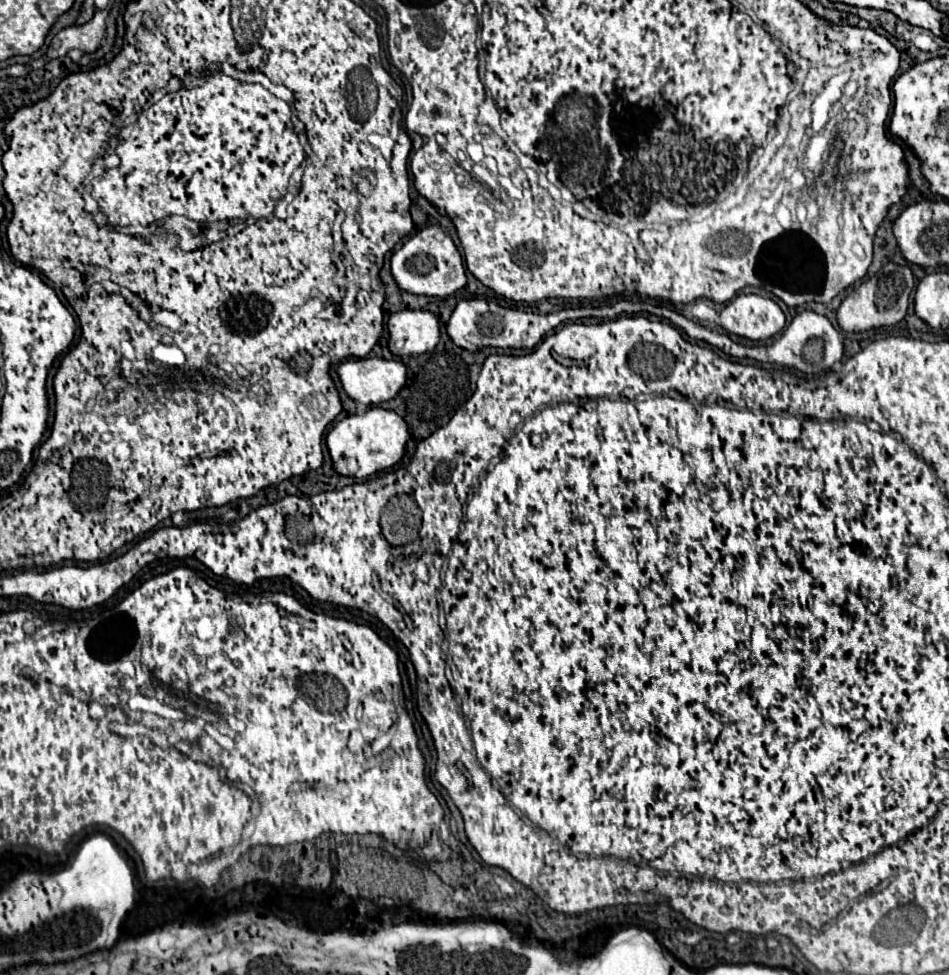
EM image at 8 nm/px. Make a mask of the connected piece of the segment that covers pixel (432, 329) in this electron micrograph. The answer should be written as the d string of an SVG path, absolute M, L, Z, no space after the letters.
M403 310L387 320L389 350L395 356L431 352L439 342L439 320L425 310Z

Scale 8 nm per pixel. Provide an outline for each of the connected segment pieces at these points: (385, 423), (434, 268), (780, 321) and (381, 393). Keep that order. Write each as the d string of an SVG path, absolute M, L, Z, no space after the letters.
M369 408L365 414L345 416L343 420L335 422L333 428L327 432L325 444L337 474L365 478L397 464L403 458L407 440L409 440L409 428L401 416L383 408Z
M427 226L415 232L399 250L395 250L391 254L391 274L401 290L439 298L451 296L467 282L461 254L455 248L453 240L449 238L447 230L441 226Z
M741 294L735 296L719 314L719 324L729 334L747 340L769 340L785 326L783 310L765 296Z
M385 358L345 360L339 364L337 374L345 394L367 406L391 400L407 380L405 364Z

